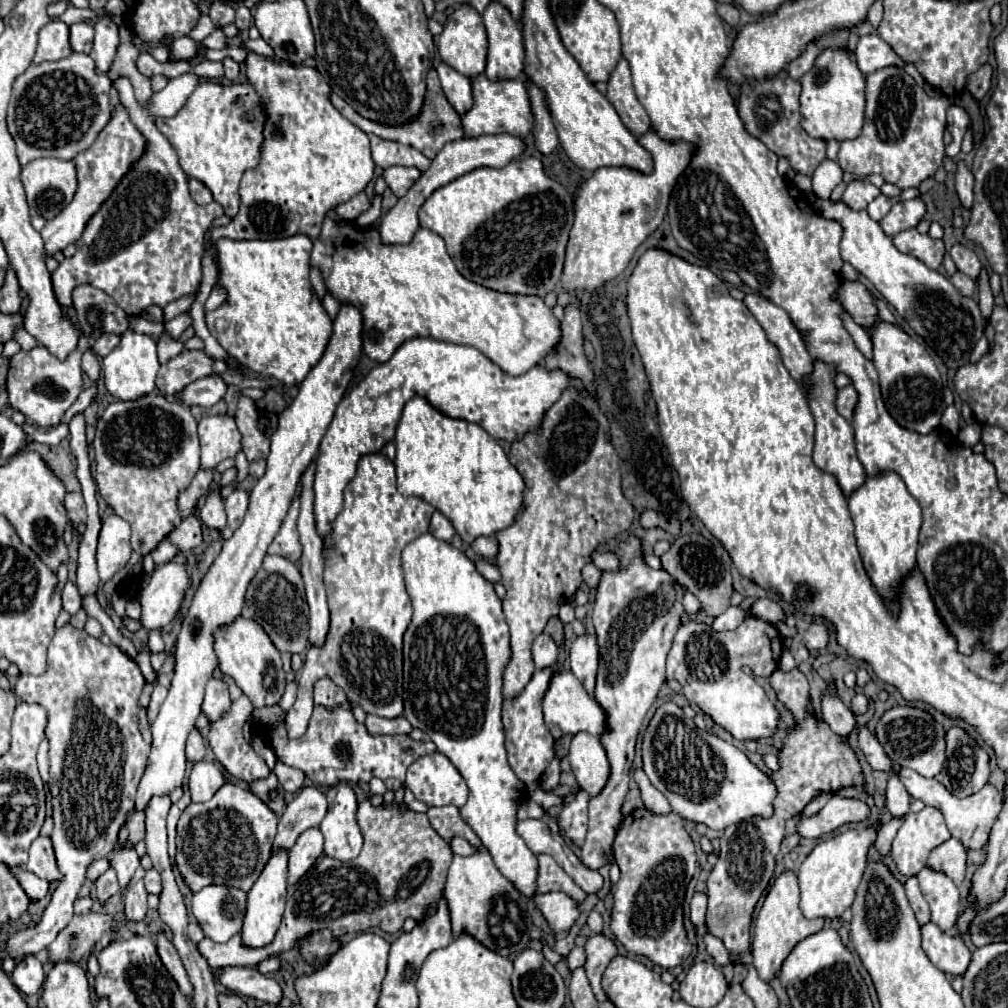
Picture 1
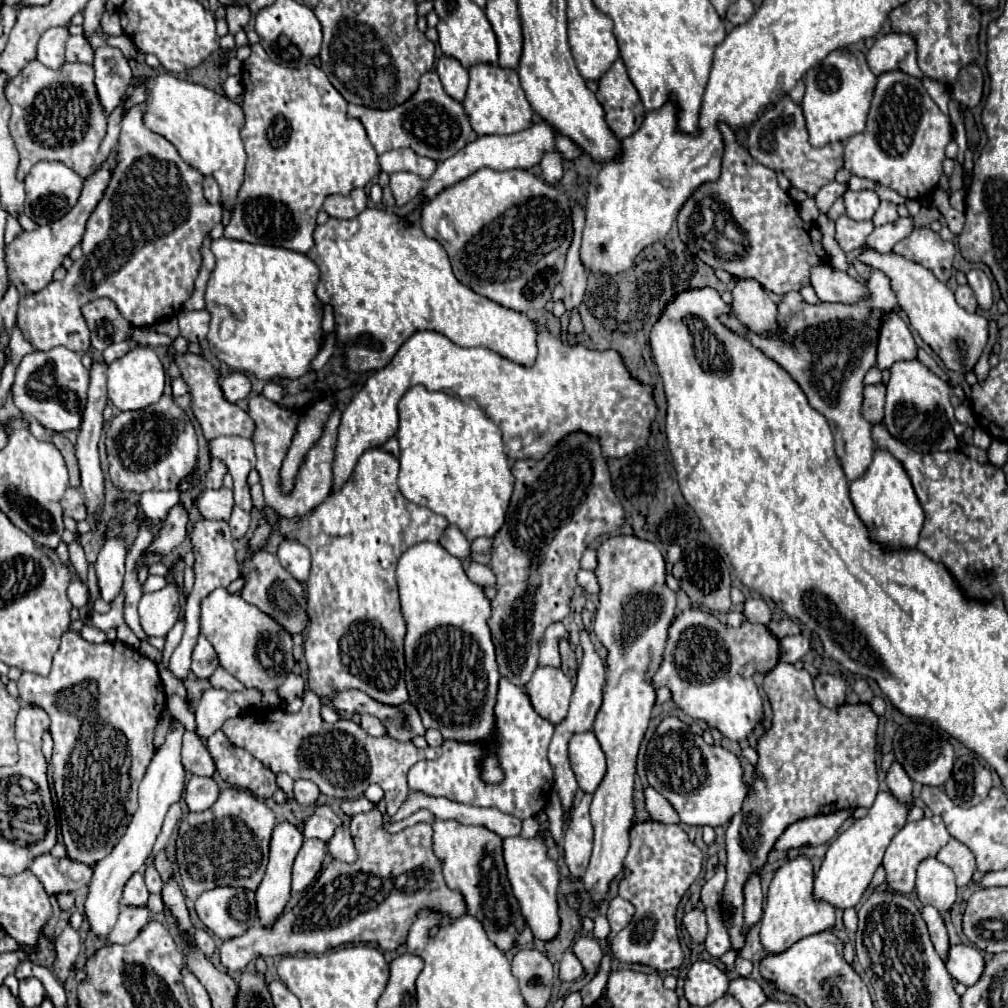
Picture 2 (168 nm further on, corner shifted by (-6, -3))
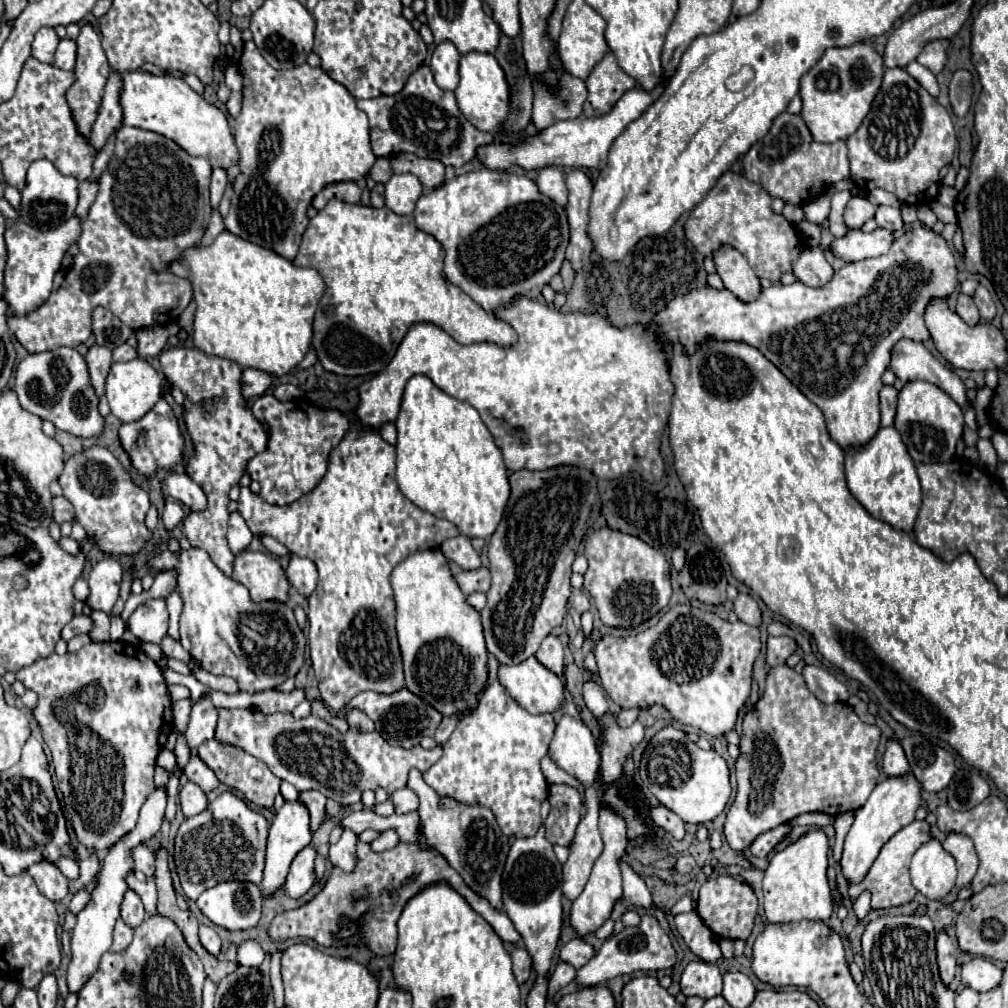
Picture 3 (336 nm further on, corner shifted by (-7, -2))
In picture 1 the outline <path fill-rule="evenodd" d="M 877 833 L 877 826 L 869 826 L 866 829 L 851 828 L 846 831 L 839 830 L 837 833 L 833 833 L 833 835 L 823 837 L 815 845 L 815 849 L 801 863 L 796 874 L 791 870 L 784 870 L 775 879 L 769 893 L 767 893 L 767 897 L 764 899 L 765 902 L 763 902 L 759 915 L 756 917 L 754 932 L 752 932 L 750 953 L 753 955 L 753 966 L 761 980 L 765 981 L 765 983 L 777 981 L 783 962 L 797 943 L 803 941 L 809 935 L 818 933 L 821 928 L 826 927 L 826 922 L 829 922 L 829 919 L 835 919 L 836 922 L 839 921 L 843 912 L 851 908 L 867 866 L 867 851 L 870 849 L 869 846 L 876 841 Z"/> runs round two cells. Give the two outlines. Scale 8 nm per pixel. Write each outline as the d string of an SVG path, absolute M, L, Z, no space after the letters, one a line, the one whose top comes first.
M869 826L866 829L839 830L820 839L796 872L800 889L799 907L805 918L822 918L825 922L835 919L837 922L843 912L851 908L867 866L867 851L876 841L877 833L877 826Z
M784 870L775 879L764 901L754 923L750 953L753 955L753 966L759 978L765 983L771 983L777 981L783 962L797 943L809 935L818 933L821 928L826 927L826 922L822 918L807 919L804 917L799 907L800 889L797 876L791 870Z

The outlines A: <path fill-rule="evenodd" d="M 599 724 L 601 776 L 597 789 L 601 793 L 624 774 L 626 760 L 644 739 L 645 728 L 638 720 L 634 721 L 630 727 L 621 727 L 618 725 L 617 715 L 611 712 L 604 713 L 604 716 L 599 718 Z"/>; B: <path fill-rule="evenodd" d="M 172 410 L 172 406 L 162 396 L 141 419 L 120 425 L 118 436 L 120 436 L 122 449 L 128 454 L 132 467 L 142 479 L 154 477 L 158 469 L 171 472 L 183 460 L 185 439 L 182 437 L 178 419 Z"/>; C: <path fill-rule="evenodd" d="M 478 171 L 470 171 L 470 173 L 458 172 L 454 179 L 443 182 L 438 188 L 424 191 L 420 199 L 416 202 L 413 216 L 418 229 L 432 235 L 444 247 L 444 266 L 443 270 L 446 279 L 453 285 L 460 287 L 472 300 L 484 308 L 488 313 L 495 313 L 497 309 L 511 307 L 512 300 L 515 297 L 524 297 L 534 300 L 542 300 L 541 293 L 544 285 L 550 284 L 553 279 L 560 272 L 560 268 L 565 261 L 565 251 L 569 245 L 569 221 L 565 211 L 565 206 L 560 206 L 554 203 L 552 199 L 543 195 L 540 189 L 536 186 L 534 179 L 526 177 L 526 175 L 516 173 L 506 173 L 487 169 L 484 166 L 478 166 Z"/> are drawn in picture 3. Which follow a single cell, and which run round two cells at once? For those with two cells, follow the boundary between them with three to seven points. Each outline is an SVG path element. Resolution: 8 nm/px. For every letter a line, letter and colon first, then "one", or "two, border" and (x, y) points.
A: one
B: one
C: one

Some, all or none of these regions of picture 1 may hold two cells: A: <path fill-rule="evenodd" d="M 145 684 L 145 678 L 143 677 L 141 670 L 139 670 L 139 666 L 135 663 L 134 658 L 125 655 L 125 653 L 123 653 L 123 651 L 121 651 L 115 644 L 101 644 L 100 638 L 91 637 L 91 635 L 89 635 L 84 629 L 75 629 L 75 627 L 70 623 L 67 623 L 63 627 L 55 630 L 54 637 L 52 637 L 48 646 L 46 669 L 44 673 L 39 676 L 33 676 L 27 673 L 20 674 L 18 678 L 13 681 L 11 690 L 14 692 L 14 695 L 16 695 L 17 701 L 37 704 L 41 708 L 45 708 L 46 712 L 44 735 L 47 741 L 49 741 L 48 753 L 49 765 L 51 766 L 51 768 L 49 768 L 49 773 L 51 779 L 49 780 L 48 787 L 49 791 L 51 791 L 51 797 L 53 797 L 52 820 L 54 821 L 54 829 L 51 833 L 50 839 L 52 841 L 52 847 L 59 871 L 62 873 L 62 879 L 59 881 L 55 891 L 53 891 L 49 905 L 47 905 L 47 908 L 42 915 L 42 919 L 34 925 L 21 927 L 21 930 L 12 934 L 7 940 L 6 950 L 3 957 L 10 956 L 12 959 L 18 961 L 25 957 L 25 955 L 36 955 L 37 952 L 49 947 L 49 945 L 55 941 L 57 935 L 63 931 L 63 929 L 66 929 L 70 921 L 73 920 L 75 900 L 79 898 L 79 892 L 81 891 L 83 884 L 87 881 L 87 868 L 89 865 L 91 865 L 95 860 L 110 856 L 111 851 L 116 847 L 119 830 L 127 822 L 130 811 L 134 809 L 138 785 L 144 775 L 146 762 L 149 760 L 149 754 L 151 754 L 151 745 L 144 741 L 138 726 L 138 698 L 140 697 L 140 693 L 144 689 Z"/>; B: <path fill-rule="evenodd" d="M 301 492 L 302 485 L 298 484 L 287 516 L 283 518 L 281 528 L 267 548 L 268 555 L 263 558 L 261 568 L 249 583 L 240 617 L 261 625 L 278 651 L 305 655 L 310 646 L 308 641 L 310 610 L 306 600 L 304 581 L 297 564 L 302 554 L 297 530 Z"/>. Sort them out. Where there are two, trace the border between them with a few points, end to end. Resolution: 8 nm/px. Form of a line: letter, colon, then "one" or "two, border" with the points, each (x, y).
A: one
B: two, border (268, 554), (280, 554), (296, 563)

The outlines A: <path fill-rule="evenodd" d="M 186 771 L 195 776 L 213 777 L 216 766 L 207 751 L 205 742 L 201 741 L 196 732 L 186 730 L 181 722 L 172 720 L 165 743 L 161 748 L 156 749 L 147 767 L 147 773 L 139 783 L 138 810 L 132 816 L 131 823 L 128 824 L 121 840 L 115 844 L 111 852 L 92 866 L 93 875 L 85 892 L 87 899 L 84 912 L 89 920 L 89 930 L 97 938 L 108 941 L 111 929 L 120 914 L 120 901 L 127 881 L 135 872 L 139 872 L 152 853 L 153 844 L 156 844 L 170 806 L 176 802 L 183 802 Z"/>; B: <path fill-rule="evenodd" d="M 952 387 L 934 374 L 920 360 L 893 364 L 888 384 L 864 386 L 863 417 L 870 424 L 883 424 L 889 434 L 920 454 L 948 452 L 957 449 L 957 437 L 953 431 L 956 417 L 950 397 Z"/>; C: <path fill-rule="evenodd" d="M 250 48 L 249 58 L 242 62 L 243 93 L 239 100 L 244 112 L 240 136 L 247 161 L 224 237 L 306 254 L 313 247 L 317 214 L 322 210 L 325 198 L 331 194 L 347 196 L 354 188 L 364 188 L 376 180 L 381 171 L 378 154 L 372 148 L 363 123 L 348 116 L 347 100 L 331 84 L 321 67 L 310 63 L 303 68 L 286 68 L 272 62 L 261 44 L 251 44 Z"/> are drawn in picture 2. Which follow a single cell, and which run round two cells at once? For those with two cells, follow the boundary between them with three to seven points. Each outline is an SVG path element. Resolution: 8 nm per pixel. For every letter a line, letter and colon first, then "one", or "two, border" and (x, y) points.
A: two, border (187, 730), (181, 736), (180, 750), (180, 761), (185, 771)
B: two, border (886, 385), (883, 419), (881, 421), (883, 423)
C: one

